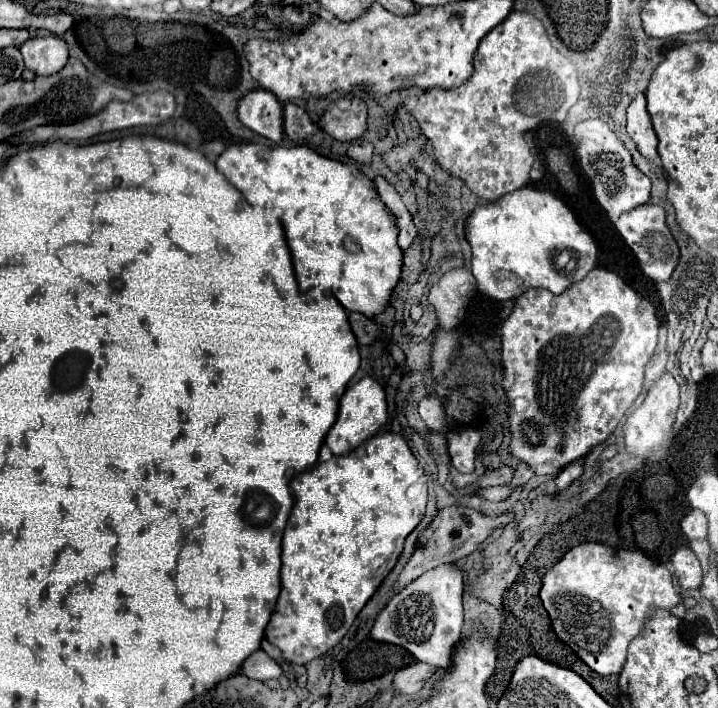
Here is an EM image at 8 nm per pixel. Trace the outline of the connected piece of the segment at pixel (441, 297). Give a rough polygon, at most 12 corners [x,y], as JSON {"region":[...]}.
{"region":[[449,270],[427,302],[441,328],[463,322],[475,278]]}

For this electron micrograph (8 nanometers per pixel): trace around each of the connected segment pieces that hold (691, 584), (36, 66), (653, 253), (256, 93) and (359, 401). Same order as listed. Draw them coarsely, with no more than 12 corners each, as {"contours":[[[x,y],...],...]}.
{"contours":[[[689,546],[671,556],[675,576],[685,590],[701,586],[701,564]],[[59,36],[27,40],[21,46],[25,68],[51,76],[67,64]],[[653,204],[615,228],[653,282],[667,282],[679,246]],[[263,88],[239,98],[237,116],[273,142],[283,138],[283,104]],[[365,376],[345,390],[325,444],[335,456],[387,422],[387,394]]]}

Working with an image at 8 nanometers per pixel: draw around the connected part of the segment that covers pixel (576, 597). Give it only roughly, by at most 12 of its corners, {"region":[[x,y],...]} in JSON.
{"region":[[585,542],[543,578],[555,634],[609,676],[683,598],[637,549]]}

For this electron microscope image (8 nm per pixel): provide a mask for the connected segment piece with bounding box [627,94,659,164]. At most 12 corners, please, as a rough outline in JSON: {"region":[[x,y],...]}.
{"region":[[645,94],[627,108],[627,134],[639,152],[659,164],[657,136]]}

